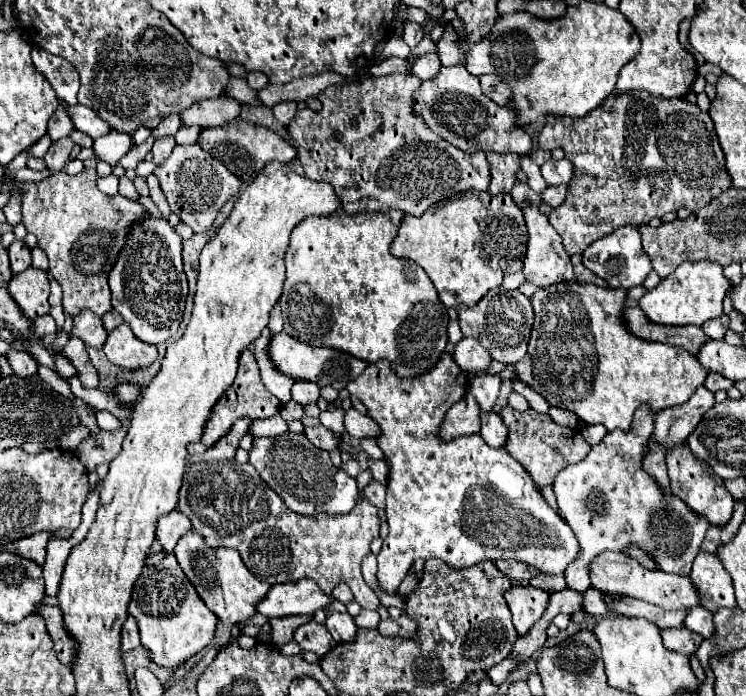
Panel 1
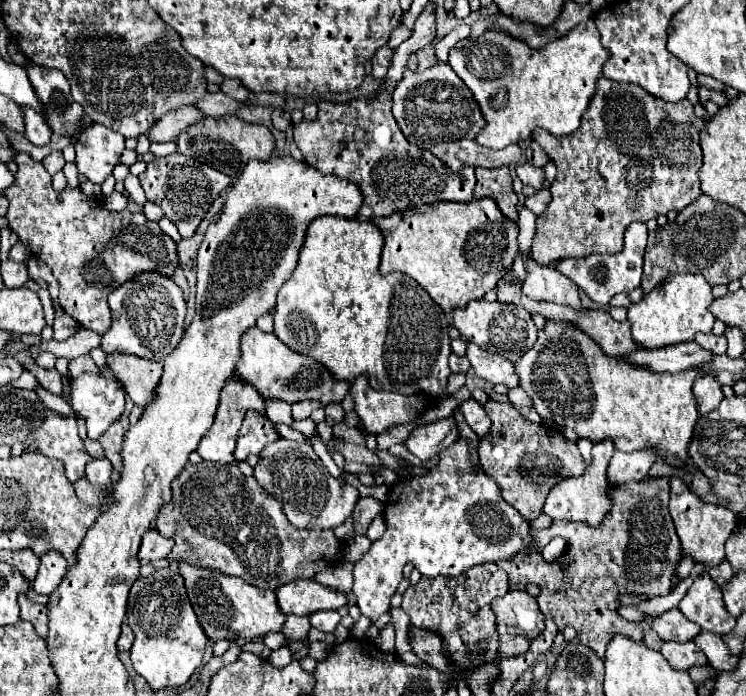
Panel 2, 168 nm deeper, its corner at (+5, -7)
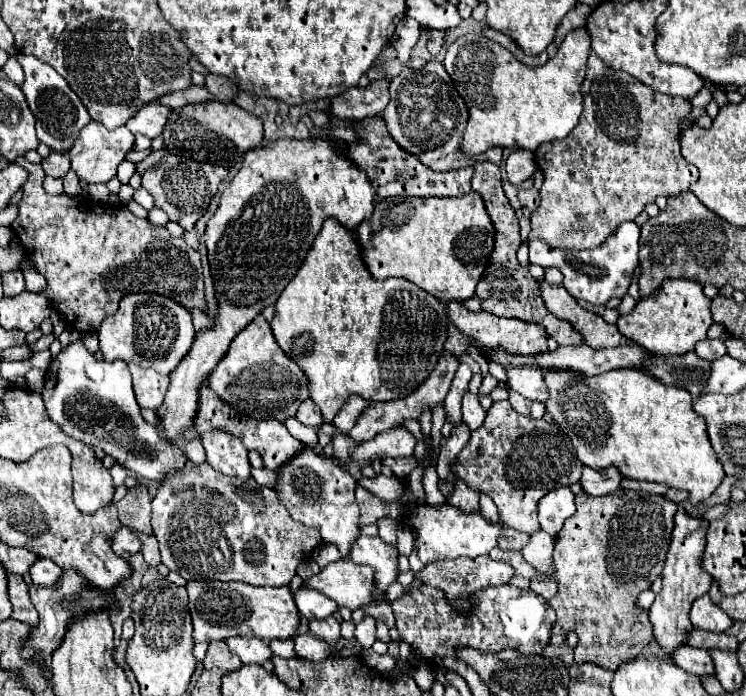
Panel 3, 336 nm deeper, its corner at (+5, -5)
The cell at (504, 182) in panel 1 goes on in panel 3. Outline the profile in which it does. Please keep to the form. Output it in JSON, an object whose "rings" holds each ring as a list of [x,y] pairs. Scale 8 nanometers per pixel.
{"rings":[[[477,162],[471,178],[471,186],[473,190],[483,198],[483,204],[487,208],[487,214],[495,226],[495,246],[493,246],[493,256],[489,256],[489,264],[487,270],[483,272],[475,296],[481,300],[481,310],[489,312],[489,314],[497,314],[497,316],[505,316],[505,318],[517,318],[523,322],[539,322],[545,326],[547,334],[551,338],[555,338],[555,342],[559,346],[571,346],[571,344],[583,344],[581,334],[577,334],[577,330],[573,330],[573,326],[561,318],[557,318],[555,314],[551,314],[539,294],[539,284],[535,282],[535,278],[529,274],[527,266],[521,266],[517,262],[517,248],[519,248],[519,222],[515,216],[515,210],[509,206],[503,188],[501,188],[501,170],[499,166],[491,164],[491,162]]]}

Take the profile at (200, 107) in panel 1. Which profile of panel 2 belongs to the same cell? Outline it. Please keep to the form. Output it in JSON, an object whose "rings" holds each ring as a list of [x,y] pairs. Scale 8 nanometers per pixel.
{"rings":[[[195,106],[177,108],[177,110],[165,114],[161,120],[155,122],[155,126],[149,132],[149,140],[151,142],[171,142],[171,140],[177,140],[177,136],[187,126],[197,124],[201,118],[205,118],[205,114],[199,108],[195,108]]]}

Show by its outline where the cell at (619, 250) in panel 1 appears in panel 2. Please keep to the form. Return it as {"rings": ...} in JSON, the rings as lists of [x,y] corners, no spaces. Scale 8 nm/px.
{"rings":[[[641,222],[629,224],[625,230],[625,244],[623,250],[617,254],[593,254],[585,258],[565,258],[557,266],[561,274],[571,278],[593,302],[597,304],[609,304],[609,300],[619,292],[631,292],[641,282],[641,264],[643,264],[643,252],[647,244],[647,226]]]}

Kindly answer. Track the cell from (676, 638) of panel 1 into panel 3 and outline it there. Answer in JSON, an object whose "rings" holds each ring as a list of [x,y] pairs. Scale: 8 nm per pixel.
{"rings":[[[679,646],[673,654],[673,662],[683,668],[685,672],[693,674],[693,676],[709,676],[715,672],[715,664],[713,658],[707,650],[701,648],[691,648],[691,646]]]}

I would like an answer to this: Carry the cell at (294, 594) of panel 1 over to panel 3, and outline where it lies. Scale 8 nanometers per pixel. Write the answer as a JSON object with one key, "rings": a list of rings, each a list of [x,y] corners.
{"rings":[[[341,558],[339,562],[325,566],[305,584],[349,610],[385,602],[387,598],[387,592],[381,592],[381,598],[373,598],[373,570],[369,570],[369,566],[355,566],[351,558]]]}

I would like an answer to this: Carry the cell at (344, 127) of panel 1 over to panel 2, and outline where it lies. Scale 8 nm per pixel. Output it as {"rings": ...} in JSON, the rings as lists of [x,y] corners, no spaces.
{"rings":[[[369,94],[353,98],[349,102],[319,102],[317,120],[303,120],[293,126],[293,140],[297,148],[303,152],[305,162],[323,172],[345,178],[359,186],[363,194],[363,204],[357,214],[357,220],[373,220],[381,216],[391,216],[393,212],[403,212],[409,208],[419,208],[423,204],[435,204],[441,200],[447,202],[471,202],[475,188],[475,168],[463,168],[461,172],[453,172],[443,160],[437,160],[431,152],[425,152],[413,146],[399,130],[393,114],[393,96],[377,96],[377,100],[369,102]]]}

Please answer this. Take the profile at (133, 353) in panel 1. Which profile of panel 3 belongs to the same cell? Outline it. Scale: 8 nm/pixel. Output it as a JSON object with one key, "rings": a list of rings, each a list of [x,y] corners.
{"rings":[[[129,364],[131,376],[133,376],[133,390],[137,396],[137,402],[141,408],[153,408],[161,406],[167,388],[169,388],[169,376],[163,376],[155,370],[141,368],[135,364]]]}

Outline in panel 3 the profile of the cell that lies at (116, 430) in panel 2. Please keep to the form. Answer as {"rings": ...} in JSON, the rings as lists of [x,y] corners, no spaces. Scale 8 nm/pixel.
{"rings":[[[137,484],[135,488],[131,488],[127,496],[117,502],[117,510],[119,510],[121,526],[127,526],[135,532],[143,532],[147,536],[153,534],[151,520],[149,520],[151,518],[151,498],[143,484]]]}

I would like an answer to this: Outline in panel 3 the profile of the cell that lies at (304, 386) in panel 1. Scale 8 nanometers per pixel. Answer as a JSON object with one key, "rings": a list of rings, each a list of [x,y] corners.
{"rings":[[[309,398],[305,400],[299,410],[297,410],[297,416],[295,416],[299,422],[303,422],[305,426],[311,426],[311,428],[317,428],[325,422],[325,418],[321,418],[321,410],[317,408],[317,404]]]}

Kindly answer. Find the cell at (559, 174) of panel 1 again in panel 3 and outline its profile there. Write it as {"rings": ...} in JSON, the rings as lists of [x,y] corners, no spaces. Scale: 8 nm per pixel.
{"rings":[[[521,148],[513,150],[505,160],[505,174],[513,186],[519,186],[523,180],[533,176],[535,170],[537,170],[537,162],[531,150],[521,150]]]}

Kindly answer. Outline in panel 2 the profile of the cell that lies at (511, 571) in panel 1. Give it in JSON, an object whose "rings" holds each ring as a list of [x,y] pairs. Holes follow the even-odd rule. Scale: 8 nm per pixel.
{"rings":[[[645,478],[639,482],[625,482],[609,490],[613,510],[603,518],[599,528],[589,528],[581,522],[557,520],[547,528],[549,540],[563,536],[569,540],[569,552],[561,560],[545,562],[541,556],[521,554],[511,560],[497,562],[509,576],[509,584],[519,588],[525,584],[537,584],[541,594],[537,598],[541,612],[551,614],[557,628],[573,626],[583,646],[597,652],[601,658],[609,640],[615,634],[629,636],[641,642],[643,628],[637,622],[627,622],[617,616],[619,594],[669,594],[671,574],[679,562],[679,538],[675,534],[673,520],[667,510],[669,480]],[[629,520],[629,522],[627,522]],[[561,602],[561,604],[551,604]]]}

